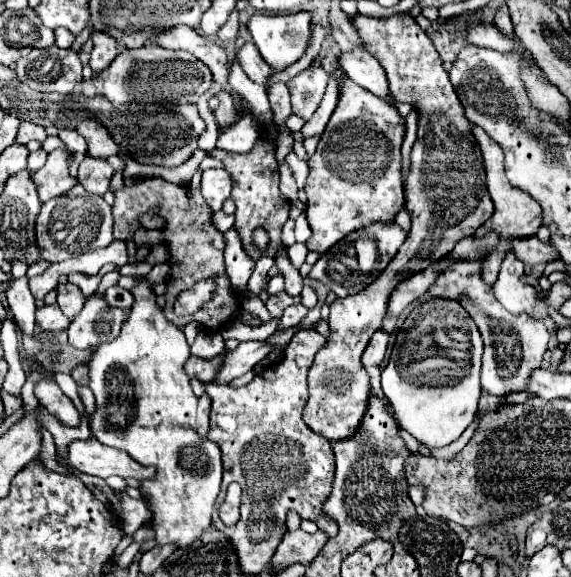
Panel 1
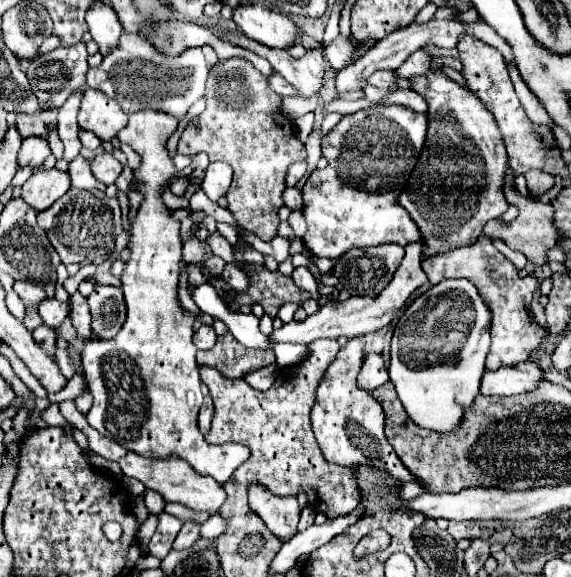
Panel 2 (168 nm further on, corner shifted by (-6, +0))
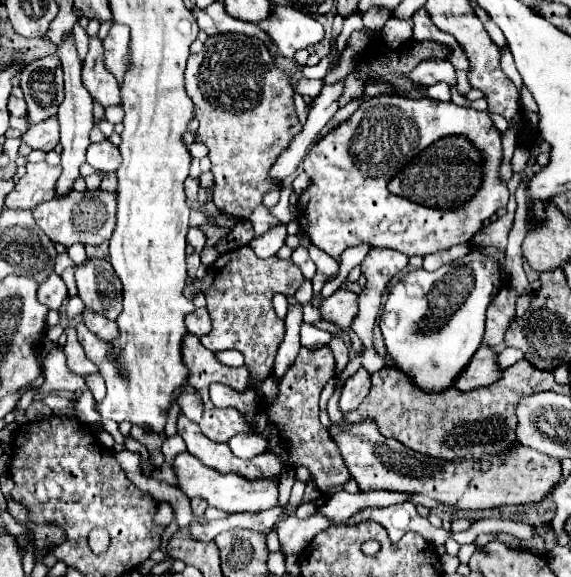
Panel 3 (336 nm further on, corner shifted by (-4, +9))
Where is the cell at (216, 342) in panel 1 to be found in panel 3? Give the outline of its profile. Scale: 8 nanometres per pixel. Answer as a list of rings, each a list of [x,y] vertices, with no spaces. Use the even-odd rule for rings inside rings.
[[[198,308],[190,314],[186,314],[186,328],[190,332],[194,332],[196,336],[204,336],[206,332],[210,332],[210,314],[206,308]]]

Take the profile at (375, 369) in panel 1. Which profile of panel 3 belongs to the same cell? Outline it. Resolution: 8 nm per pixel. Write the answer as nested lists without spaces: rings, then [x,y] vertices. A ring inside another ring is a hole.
[[[360,368],[352,378],[346,380],[340,392],[340,412],[346,414],[360,406],[360,402],[368,396],[370,390],[370,374],[366,368]]]

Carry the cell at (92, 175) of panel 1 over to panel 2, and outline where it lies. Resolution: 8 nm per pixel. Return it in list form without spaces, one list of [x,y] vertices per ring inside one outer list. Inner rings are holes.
[[[104,153],[104,155],[96,155],[92,159],[92,173],[94,177],[104,183],[104,185],[112,185],[116,181],[116,177],[122,173],[122,165],[120,161],[110,155],[110,153]]]

